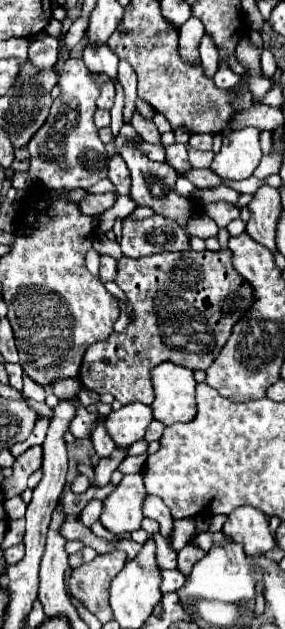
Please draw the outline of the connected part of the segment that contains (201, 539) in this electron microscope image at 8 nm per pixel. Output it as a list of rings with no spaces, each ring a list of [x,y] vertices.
[[[202,532],[202,534],[198,534],[192,542],[196,544],[196,546],[202,546],[202,550],[210,550],[214,544],[220,544],[220,542],[226,542],[228,538],[222,534],[222,532]]]

